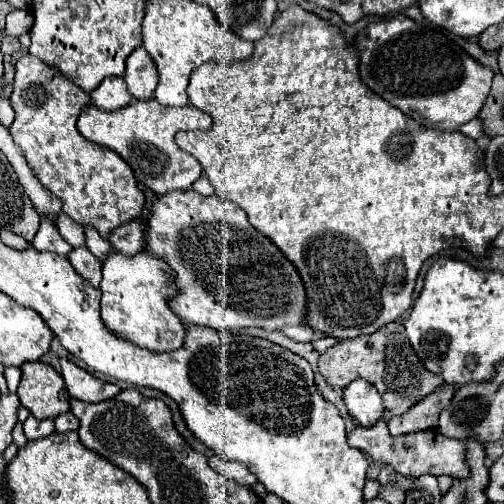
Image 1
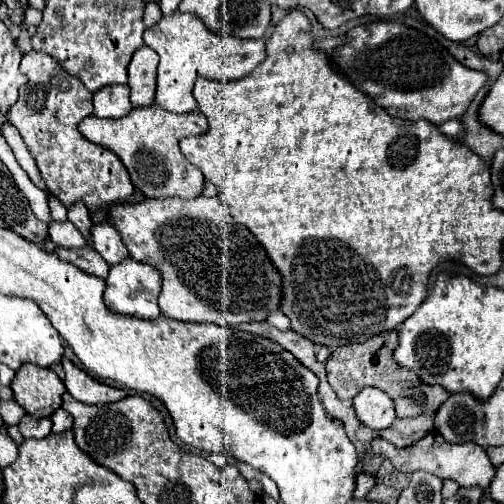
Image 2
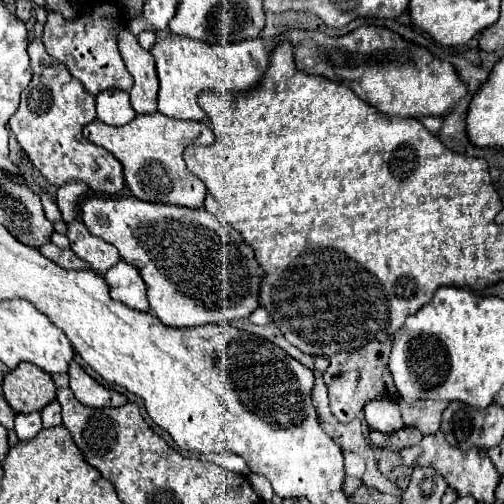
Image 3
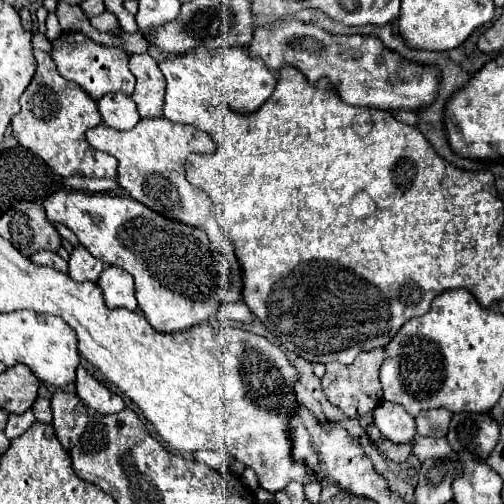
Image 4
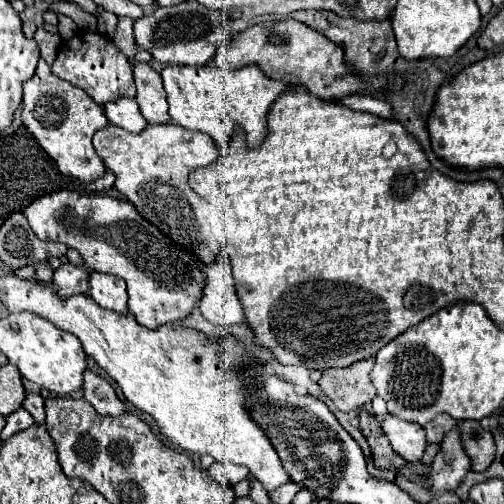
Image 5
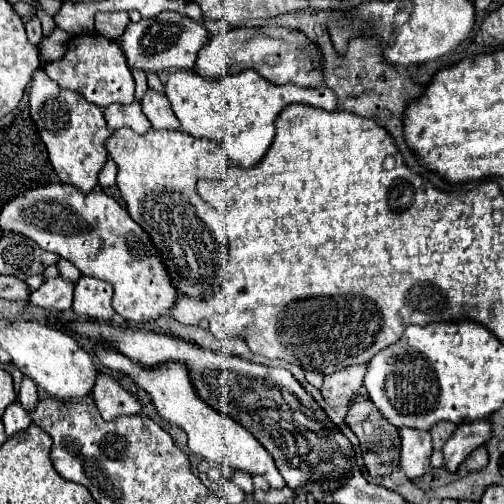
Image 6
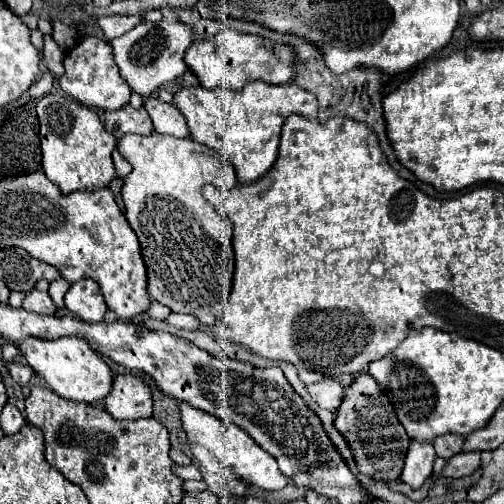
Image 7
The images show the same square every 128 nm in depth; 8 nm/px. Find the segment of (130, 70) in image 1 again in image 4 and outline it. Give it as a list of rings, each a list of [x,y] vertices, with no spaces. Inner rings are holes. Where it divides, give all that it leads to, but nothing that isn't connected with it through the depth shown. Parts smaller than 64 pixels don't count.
[[[104,12],[100,16],[92,16],[90,24],[94,28],[98,28],[100,32],[112,32],[112,30],[118,28],[118,20],[116,20],[116,16],[112,12]],[[132,54],[130,70],[136,76],[136,90],[132,94],[132,100],[138,106],[138,114],[142,118],[160,118],[166,80],[158,70],[156,60],[150,54]]]

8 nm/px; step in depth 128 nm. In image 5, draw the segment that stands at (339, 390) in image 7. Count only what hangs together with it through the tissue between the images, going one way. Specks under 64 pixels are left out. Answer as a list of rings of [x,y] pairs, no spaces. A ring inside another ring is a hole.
[[[374,358],[360,360],[344,370],[328,368],[318,380],[324,394],[334,402],[342,412],[358,412],[376,396],[376,390],[370,379]]]

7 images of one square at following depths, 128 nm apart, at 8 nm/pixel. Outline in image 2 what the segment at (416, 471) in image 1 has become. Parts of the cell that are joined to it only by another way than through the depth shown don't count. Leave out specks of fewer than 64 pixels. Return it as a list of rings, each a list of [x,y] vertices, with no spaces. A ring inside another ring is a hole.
[[[430,432],[428,436],[424,436],[422,440],[418,440],[416,444],[412,444],[408,448],[394,448],[384,438],[374,438],[372,444],[370,444],[370,448],[372,448],[374,454],[388,458],[398,472],[426,470],[430,474],[436,474],[442,480],[454,480],[462,488],[478,486],[478,488],[482,488],[482,492],[488,492],[490,482],[492,482],[494,472],[496,472],[496,468],[488,460],[486,450],[482,446],[470,444],[470,442],[466,442],[466,444],[448,444],[438,432]]]

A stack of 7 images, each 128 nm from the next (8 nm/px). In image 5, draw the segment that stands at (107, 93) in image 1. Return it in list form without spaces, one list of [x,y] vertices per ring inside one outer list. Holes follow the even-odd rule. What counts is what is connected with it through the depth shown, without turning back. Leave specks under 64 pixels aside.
[[[120,98],[116,102],[108,102],[104,104],[104,112],[110,124],[126,128],[132,134],[138,134],[146,128],[146,118],[140,114],[140,108],[136,104],[136,100],[130,98]]]

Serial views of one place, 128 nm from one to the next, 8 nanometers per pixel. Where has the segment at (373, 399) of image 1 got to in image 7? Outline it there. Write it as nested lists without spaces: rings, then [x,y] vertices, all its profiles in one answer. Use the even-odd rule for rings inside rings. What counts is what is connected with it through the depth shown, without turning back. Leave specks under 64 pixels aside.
[[[410,442],[408,448],[408,456],[404,462],[404,472],[400,476],[400,480],[408,486],[412,486],[414,490],[422,488],[422,484],[430,478],[432,474],[432,464],[434,464],[436,452],[430,444],[420,444],[420,442]]]

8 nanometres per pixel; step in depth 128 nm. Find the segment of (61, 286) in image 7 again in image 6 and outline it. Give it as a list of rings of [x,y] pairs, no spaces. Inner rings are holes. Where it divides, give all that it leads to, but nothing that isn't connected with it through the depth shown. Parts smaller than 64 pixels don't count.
[[[60,260],[58,262],[58,272],[60,272],[60,276],[64,278],[64,280],[72,280],[72,282],[76,282],[82,274],[80,274],[80,270],[76,268],[76,266],[72,266],[70,262],[66,262],[66,260]]]

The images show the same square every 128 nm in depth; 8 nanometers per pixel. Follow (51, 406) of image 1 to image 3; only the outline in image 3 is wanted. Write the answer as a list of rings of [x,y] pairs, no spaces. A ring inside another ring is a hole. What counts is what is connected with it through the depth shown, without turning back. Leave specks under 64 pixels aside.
[[[20,362],[12,372],[4,376],[2,394],[14,412],[40,412],[56,398],[56,386],[44,370],[34,364]]]

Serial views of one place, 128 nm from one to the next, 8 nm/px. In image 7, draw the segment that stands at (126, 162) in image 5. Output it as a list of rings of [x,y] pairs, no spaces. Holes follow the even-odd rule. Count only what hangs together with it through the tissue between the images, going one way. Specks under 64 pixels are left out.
[[[152,132],[150,136],[126,134],[118,142],[118,150],[134,166],[132,174],[124,178],[122,198],[126,204],[126,220],[138,236],[142,258],[146,264],[148,296],[168,306],[172,312],[196,316],[200,326],[204,328],[218,326],[234,280],[232,222],[228,218],[222,218],[214,210],[214,206],[204,200],[202,186],[212,184],[220,190],[232,190],[238,184],[234,166],[224,156],[212,152],[212,148],[204,148],[192,138],[180,140],[158,132]]]

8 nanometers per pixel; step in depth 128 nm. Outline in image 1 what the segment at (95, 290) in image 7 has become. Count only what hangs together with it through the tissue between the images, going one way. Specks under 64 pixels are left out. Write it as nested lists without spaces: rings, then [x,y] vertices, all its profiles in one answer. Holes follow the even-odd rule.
[[[114,252],[106,258],[102,270],[102,320],[120,338],[134,340],[134,344],[152,352],[172,352],[182,346],[184,324],[168,308],[166,298],[172,292],[172,268],[164,260],[138,252],[134,256],[116,256]]]

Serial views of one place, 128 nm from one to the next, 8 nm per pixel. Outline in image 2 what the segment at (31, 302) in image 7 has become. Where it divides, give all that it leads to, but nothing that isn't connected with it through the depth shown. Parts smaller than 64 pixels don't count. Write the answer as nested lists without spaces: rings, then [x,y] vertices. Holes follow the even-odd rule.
[[[96,224],[90,228],[90,246],[112,266],[128,256],[120,234],[110,224]]]

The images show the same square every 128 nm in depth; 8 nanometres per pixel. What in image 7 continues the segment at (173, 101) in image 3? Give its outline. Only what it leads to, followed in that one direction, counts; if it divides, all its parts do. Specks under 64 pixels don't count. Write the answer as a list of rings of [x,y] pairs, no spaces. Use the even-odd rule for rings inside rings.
[[[260,80],[248,82],[242,92],[232,92],[226,88],[206,90],[202,86],[182,88],[174,94],[174,104],[184,114],[190,134],[196,142],[226,156],[234,168],[240,184],[252,184],[262,178],[278,158],[280,128],[290,114],[314,116],[318,112],[316,96],[304,92],[296,84],[264,84]]]

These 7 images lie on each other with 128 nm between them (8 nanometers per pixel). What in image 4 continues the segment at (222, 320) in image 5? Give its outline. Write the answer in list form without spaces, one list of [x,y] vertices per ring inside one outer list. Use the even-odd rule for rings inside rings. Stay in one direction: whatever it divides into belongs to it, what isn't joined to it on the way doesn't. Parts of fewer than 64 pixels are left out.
[[[224,302],[218,312],[216,312],[218,320],[236,320],[236,322],[252,322],[254,316],[252,312],[248,310],[248,306],[244,302]]]

